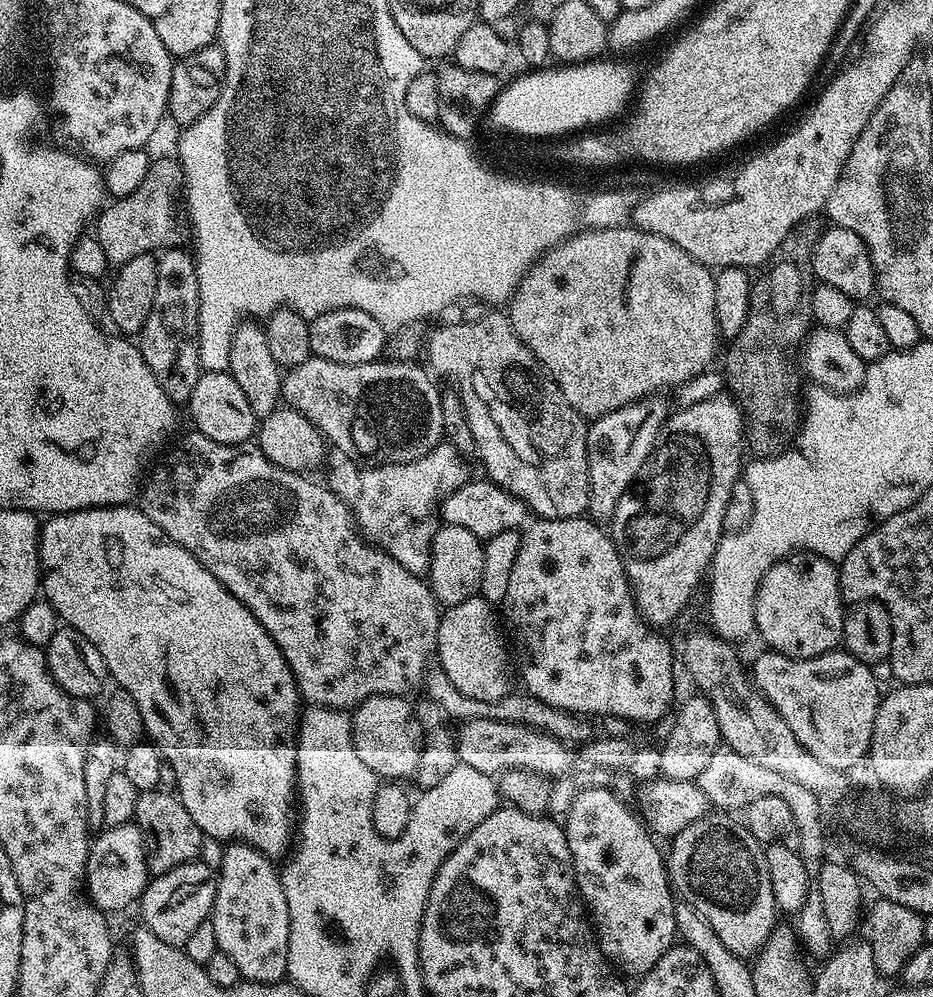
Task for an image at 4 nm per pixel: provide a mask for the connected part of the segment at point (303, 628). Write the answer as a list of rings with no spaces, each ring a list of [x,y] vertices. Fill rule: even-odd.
[[[195,430],[189,431],[189,436],[184,436],[180,440],[177,448],[167,449],[168,457],[151,469],[150,475],[143,481],[138,492],[138,507],[140,511],[164,531],[165,536],[182,546],[191,556],[198,558],[254,618],[274,638],[278,650],[282,650],[282,658],[292,671],[292,677],[296,679],[296,688],[300,691],[301,697],[309,705],[317,708],[338,708],[341,710],[351,710],[366,698],[371,696],[402,696],[407,697],[408,692],[412,692],[416,687],[423,685],[426,680],[426,673],[429,671],[428,659],[432,660],[436,651],[436,639],[438,638],[439,624],[442,615],[441,605],[436,603],[428,581],[424,576],[415,576],[402,566],[390,554],[386,554],[381,548],[369,542],[362,535],[356,526],[356,521],[352,519],[352,511],[332,493],[327,483],[315,484],[312,478],[307,475],[291,472],[282,466],[274,466],[266,454],[262,454],[259,443],[245,442],[243,444],[227,444],[226,442],[214,442],[214,438],[206,438],[206,434]]]

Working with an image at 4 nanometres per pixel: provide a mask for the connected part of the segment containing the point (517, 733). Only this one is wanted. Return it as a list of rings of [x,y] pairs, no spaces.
[[[490,718],[465,720],[459,725],[458,760],[466,766],[474,766],[482,774],[496,778],[501,772],[509,772],[515,768],[537,772],[549,778],[564,778],[569,775],[574,764],[574,752],[567,743],[548,736],[545,732],[537,732],[525,724],[511,724]]]

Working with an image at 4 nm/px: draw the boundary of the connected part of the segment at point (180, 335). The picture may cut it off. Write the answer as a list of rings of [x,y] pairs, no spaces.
[[[168,246],[156,256],[158,286],[154,286],[154,306],[138,333],[138,347],[146,366],[158,378],[158,386],[177,406],[187,405],[202,374],[200,363],[200,323],[198,322],[198,274],[196,257],[184,248]]]

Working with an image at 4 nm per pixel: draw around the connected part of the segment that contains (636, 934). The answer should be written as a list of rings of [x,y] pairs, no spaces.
[[[581,787],[574,798],[574,806],[570,806],[570,814],[562,822],[562,827],[576,871],[576,887],[579,888],[583,903],[590,913],[601,950],[621,973],[629,972],[633,978],[640,978],[666,954],[678,935],[674,889],[668,879],[662,848],[655,844],[657,841],[643,819],[633,809],[632,813],[628,807],[611,787]]]

